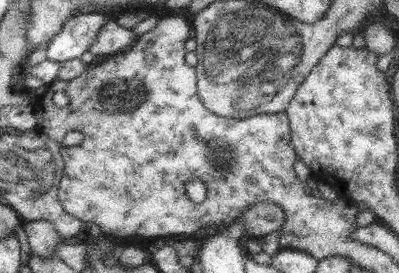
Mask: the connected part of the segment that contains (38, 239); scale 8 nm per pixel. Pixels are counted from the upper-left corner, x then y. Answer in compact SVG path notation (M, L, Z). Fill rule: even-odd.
M47 221L22 222L27 240L32 253L40 257L50 257L56 255L56 247L62 243L62 237L56 233L54 224Z

